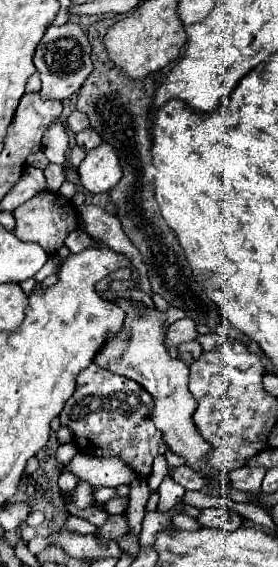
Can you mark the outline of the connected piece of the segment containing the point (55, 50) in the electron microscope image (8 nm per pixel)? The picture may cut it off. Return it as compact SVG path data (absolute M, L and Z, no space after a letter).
M67 22L63 26L51 24L35 50L33 64L41 76L41 90L39 90L41 98L43 100L67 100L71 94L75 94L83 86L85 78L93 70L91 44L89 44L87 34L75 22Z

